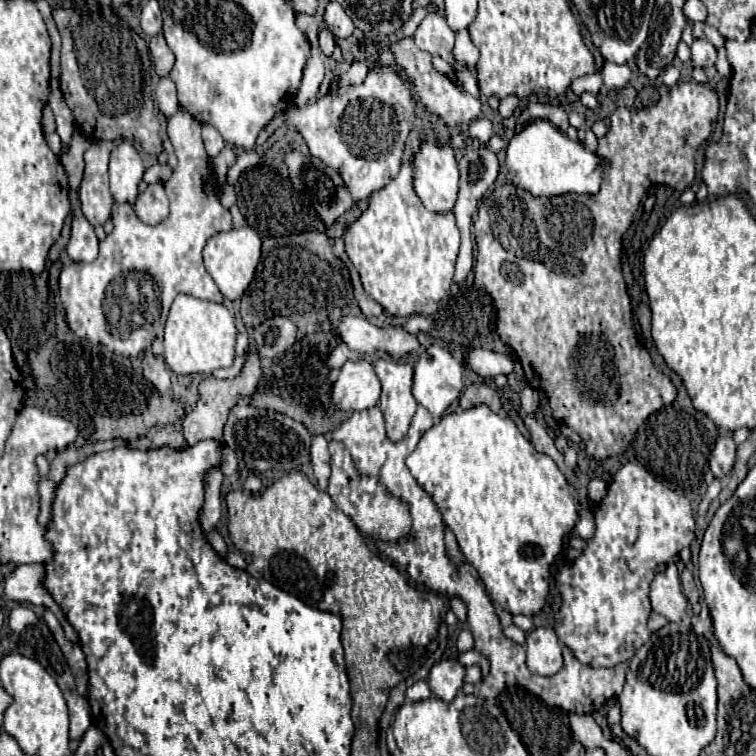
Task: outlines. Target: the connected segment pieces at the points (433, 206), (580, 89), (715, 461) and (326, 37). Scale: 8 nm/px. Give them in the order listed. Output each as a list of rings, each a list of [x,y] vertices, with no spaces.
[[[487,118],[475,120],[466,131],[462,131],[444,141],[444,146],[439,142],[423,142],[419,152],[413,158],[415,164],[415,192],[425,204],[427,210],[437,212],[437,214],[449,214],[455,206],[457,200],[457,190],[459,190],[459,170],[457,170],[457,160],[455,155],[457,151],[465,147],[470,139],[479,138],[481,142],[487,142],[493,136],[493,122]]]
[[[593,74],[589,78],[579,78],[571,84],[571,90],[575,94],[583,94],[583,92],[589,92],[589,94],[599,94],[601,90],[601,74]]]
[[[731,434],[717,438],[715,448],[711,450],[711,456],[709,456],[709,466],[717,478],[725,478],[727,474],[731,474],[733,464],[735,464],[735,448],[737,446]]]
[[[323,28],[323,30],[319,32],[319,46],[321,46],[321,52],[323,52],[325,56],[331,56],[333,50],[335,50],[333,34],[331,34],[327,28]]]

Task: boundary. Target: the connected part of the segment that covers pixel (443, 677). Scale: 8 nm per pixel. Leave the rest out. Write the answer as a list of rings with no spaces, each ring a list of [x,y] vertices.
[[[455,658],[435,664],[429,672],[431,692],[441,700],[451,702],[465,684],[465,672],[467,668]]]

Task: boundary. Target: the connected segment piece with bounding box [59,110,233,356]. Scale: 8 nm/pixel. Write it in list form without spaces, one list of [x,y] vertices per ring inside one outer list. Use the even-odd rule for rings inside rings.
[[[179,110],[175,116],[169,118],[169,138],[175,148],[175,156],[179,160],[177,168],[173,170],[173,176],[165,182],[165,192],[171,202],[171,212],[169,216],[159,222],[157,226],[147,226],[143,224],[131,204],[121,204],[113,202],[111,208],[111,222],[113,222],[113,232],[99,242],[99,256],[95,262],[85,264],[85,262],[73,262],[67,268],[61,270],[59,276],[59,298],[65,308],[65,318],[69,322],[69,328],[75,336],[87,338],[91,342],[99,342],[107,346],[111,352],[121,354],[121,356],[139,356],[147,348],[151,348],[153,338],[163,336],[163,326],[167,312],[171,308],[171,302],[175,300],[177,294],[191,294],[201,300],[211,300],[221,304],[223,294],[219,292],[217,284],[209,276],[209,272],[203,266],[203,248],[213,234],[221,234],[225,230],[231,230],[231,212],[221,204],[221,198],[217,194],[217,182],[211,176],[211,166],[209,166],[209,156],[201,140],[201,124],[187,112]]]

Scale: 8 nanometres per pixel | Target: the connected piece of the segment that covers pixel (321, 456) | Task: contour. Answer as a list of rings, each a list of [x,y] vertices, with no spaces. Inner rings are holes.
[[[313,436],[311,462],[313,462],[317,486],[319,490],[325,490],[329,480],[329,452],[327,452],[327,440],[323,436]]]

